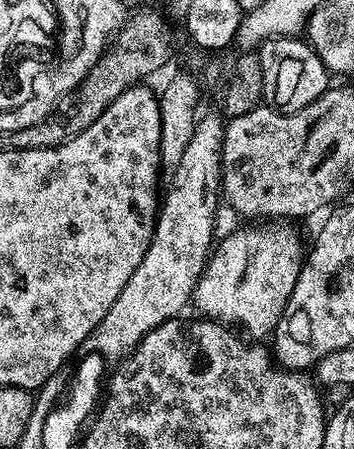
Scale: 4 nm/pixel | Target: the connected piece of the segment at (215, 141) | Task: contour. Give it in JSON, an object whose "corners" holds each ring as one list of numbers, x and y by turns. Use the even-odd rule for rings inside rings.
{"corners":[[218,112,205,113,196,120,193,139,189,139,189,147,185,147,181,163,177,163,170,174,171,186,168,187,167,194,166,189,162,194,155,230,141,263,129,277,113,307,94,328,90,338,80,343,77,351,80,358,97,349,106,362,125,361,139,345,141,338,161,323,178,318,186,305,192,302,196,283,199,282,217,241,215,216,221,208,223,184,225,121],[96,339,99,339,99,345]]}

